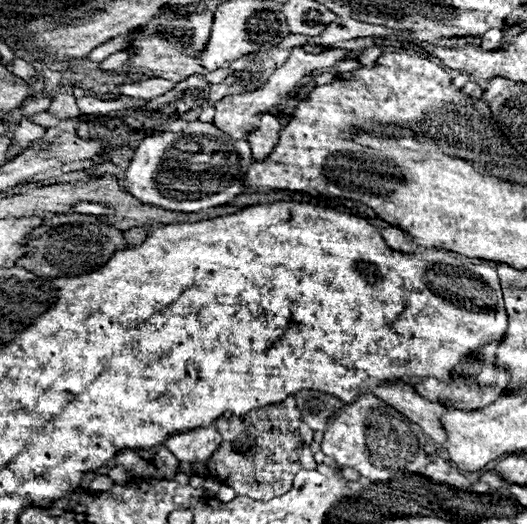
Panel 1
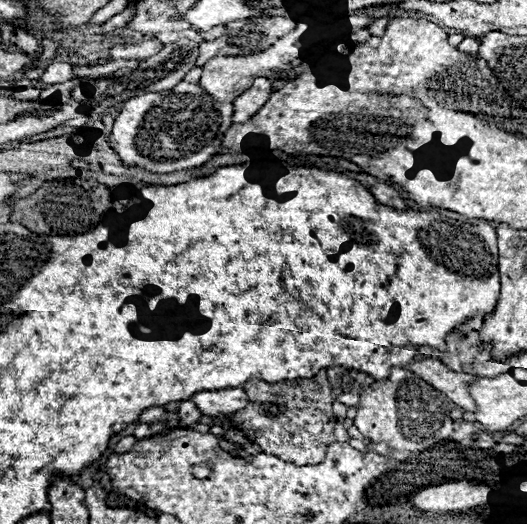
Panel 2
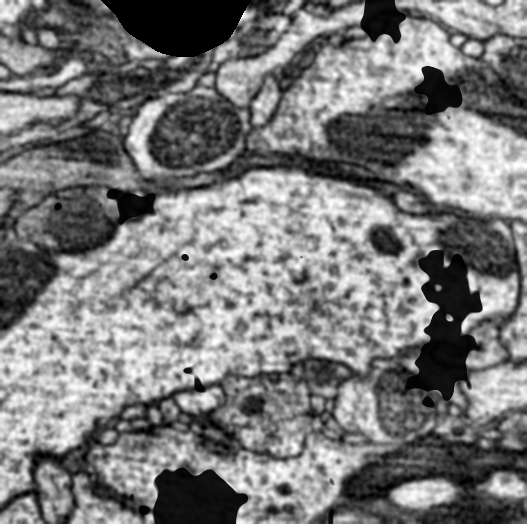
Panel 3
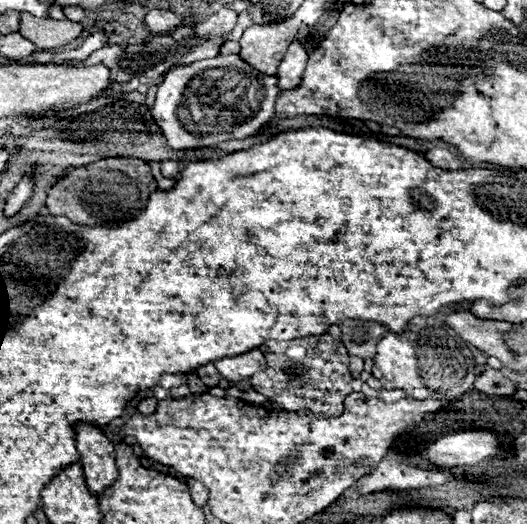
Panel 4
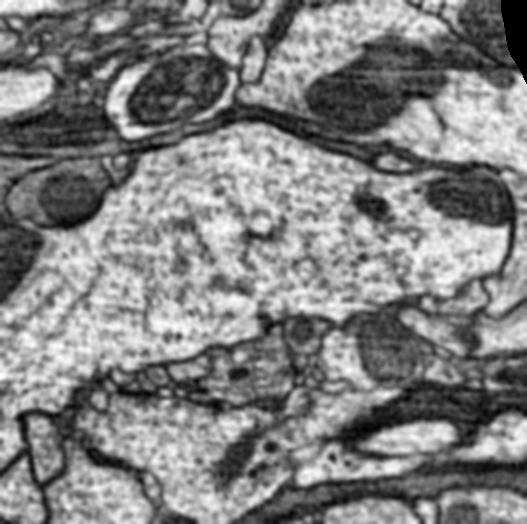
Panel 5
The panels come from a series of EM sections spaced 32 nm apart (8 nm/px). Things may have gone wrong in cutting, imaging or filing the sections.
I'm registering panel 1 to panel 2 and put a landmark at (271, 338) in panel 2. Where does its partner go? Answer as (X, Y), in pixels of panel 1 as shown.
(243, 363)

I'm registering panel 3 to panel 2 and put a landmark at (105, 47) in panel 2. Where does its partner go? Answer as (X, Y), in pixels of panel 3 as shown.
(122, 45)

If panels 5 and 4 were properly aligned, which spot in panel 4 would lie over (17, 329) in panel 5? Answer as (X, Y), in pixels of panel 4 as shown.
(57, 340)

